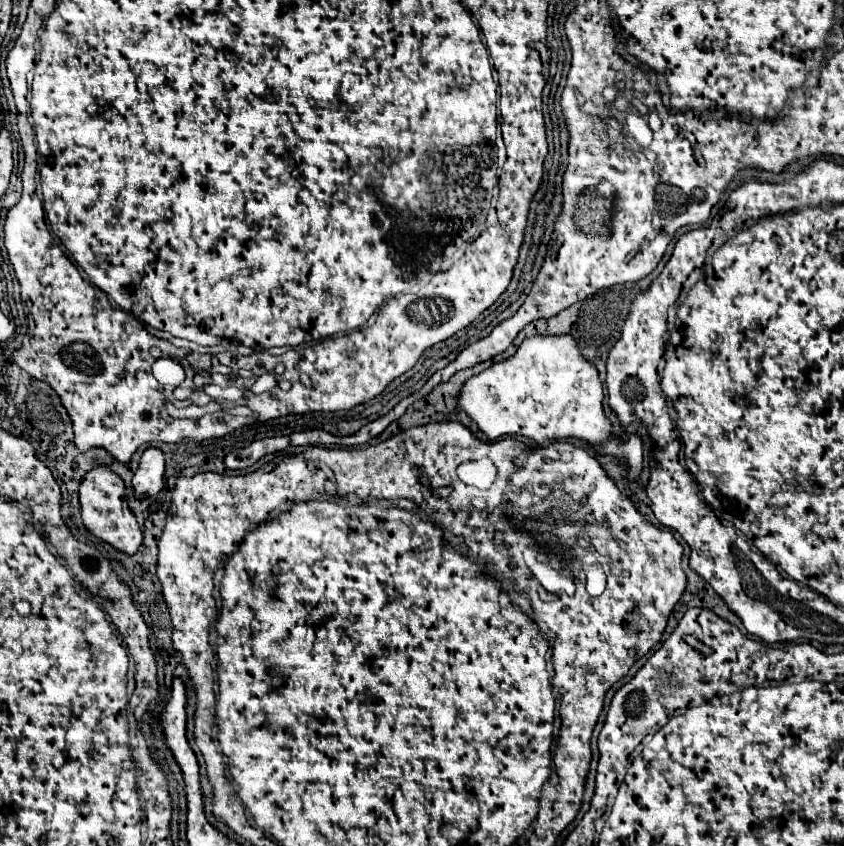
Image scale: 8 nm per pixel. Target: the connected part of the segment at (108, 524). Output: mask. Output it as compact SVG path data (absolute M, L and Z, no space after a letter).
M94 466L80 484L80 506L82 506L82 520L86 528L102 538L104 542L110 542L114 548L134 554L138 546L142 544L142 530L128 506L126 500L126 486L124 480L112 472L110 466Z

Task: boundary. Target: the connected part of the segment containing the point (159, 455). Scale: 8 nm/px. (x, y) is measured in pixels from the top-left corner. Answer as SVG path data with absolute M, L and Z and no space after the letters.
M146 448L140 458L140 466L132 478L134 494L138 498L158 494L164 488L164 470L164 452L160 448Z

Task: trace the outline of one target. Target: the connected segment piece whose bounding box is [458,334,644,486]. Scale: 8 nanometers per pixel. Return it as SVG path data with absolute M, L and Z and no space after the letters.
M536 334L526 338L514 356L486 368L462 384L458 406L490 438L524 436L536 444L560 438L578 438L588 442L598 454L614 456L626 464L626 486L642 472L642 438L638 432L620 438L602 410L602 384L596 364L586 360L578 342L570 334Z

